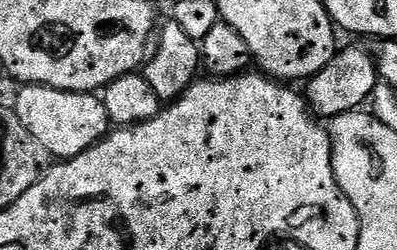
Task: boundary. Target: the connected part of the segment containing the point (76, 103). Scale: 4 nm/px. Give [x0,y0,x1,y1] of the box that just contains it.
[16,84,111,161]

